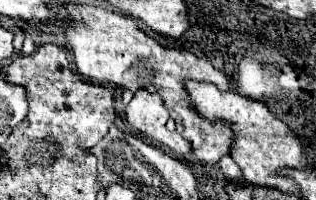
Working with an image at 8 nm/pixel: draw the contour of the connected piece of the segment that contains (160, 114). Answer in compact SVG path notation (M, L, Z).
M145 89L137 91L131 103L125 107L125 115L127 115L129 125L133 125L143 135L155 139L157 143L165 145L169 151L177 155L189 155L193 151L191 141L167 129L169 111L159 95L149 93Z

